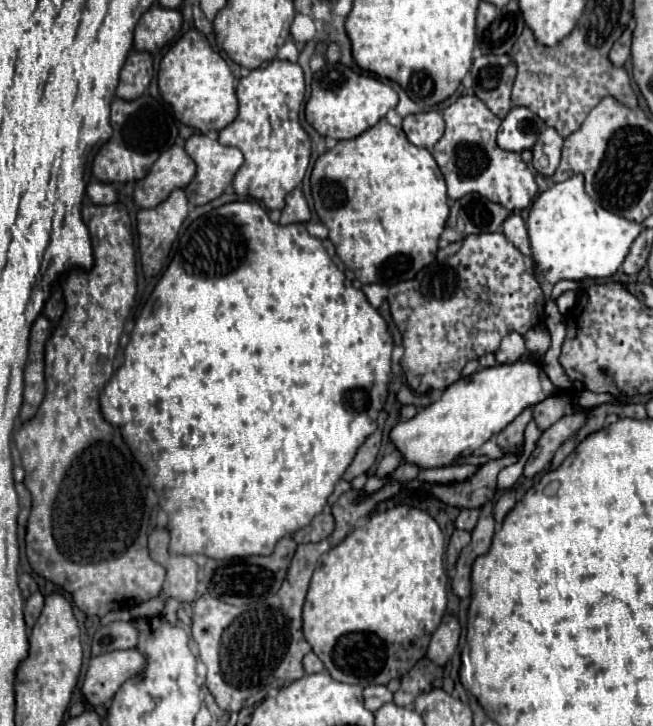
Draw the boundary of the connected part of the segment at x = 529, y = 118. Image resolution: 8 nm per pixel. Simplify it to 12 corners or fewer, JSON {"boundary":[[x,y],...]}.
{"boundary":[[525,107],[501,121],[497,145],[521,153],[535,145],[545,123]]}

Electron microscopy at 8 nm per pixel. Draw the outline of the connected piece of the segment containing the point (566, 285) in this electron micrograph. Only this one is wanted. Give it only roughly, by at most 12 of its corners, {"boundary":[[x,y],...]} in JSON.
{"boundary":[[561,280],[554,286],[555,301],[565,291],[580,289],[578,282]]}

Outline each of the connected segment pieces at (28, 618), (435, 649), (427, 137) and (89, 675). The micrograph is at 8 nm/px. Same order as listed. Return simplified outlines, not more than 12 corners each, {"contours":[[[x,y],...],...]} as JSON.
{"contours":[[[35,591],[25,603],[27,629],[43,609],[43,595]],[[445,613],[431,635],[427,657],[443,667],[461,633],[459,621]],[[437,111],[403,119],[413,145],[431,149],[443,137],[445,121]],[[137,649],[89,661],[81,693],[91,707],[109,701],[145,669]]]}

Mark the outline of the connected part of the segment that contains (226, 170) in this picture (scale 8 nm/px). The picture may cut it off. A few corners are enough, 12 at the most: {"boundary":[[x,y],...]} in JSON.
{"boundary":[[193,133],[185,151],[197,165],[185,187],[191,205],[217,199],[243,165],[237,147]]}

